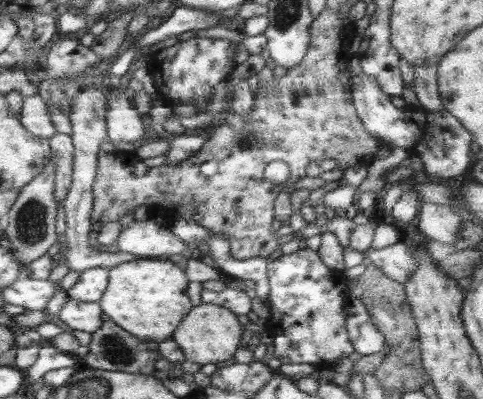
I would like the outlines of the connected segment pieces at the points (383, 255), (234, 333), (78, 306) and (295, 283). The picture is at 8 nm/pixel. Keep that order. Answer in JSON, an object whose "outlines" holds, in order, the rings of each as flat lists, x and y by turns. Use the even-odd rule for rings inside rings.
{"outlines":[[[402,239,386,248,380,248,380,250,368,248,366,251,367,257,372,260,376,268,380,268,388,278,402,284,418,267,416,258,410,254,409,246,402,242]],[[205,304,193,308,189,317,179,326,173,339,178,342,187,360,200,362,206,365,217,362,226,362,236,356,242,340,242,324,238,322,240,316,224,305]],[[68,298,59,318,73,330,97,332,106,320,101,302,83,302,82,299]],[[306,247,288,255,280,255,270,262,268,278,270,317,264,327,274,338,275,351,269,357,272,363,278,365,308,363,318,369,333,369,336,367,334,363,342,362,343,358,350,358,350,354,354,354,354,346,346,328,348,314,344,310,346,305,349,305,350,295,354,295,354,290,350,289,346,273,326,266,317,250]]]}

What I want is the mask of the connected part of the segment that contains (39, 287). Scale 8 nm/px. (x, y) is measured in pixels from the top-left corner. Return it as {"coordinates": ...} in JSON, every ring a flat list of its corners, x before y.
{"coordinates":[[23,275,14,285,6,289,5,302,22,306,27,311,42,310,47,308,56,292,62,290,60,282,51,280,38,280,32,275]]}

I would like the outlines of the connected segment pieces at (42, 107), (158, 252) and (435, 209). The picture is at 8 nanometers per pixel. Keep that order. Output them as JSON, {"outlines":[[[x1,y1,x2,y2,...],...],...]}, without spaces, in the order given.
{"outlines":[[[40,94,25,98,21,121,28,130,41,137,52,138,59,133,51,114,51,106]],[[150,219,134,220,122,230,116,242,119,244,120,251,137,254,140,258,168,258,174,254,192,258,188,242,182,240,172,230]],[[424,203,420,210,419,230,421,236,437,240,442,244,456,244,460,238,462,218,450,210,448,204]]]}

